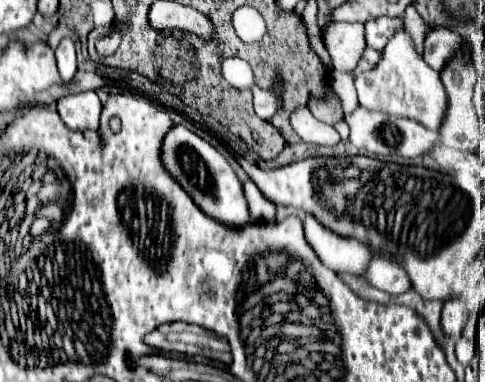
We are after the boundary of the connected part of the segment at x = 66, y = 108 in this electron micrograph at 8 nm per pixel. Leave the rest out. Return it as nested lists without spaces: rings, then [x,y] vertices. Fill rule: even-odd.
[[[92,90],[70,94],[58,100],[58,112],[72,130],[96,128],[100,110],[102,110],[102,102]]]

